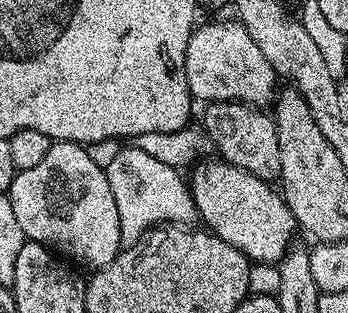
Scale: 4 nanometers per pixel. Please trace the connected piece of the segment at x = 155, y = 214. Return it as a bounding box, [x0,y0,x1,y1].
[105,146,196,242]

